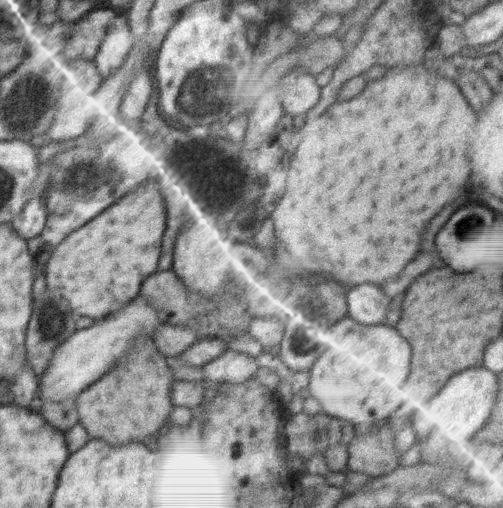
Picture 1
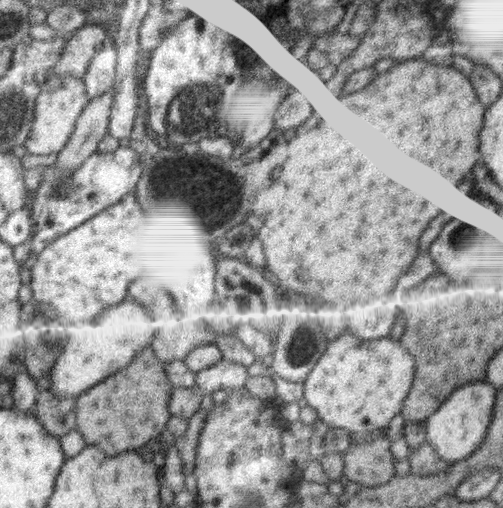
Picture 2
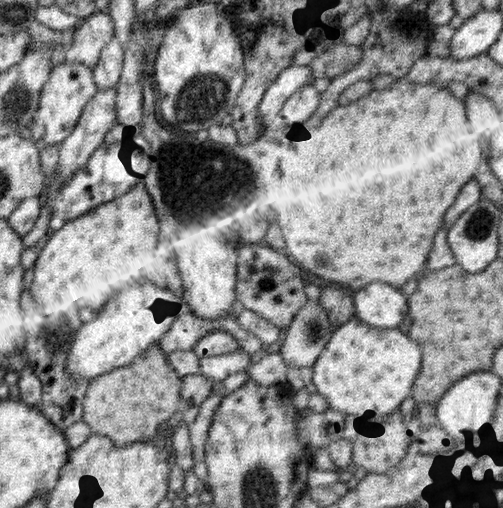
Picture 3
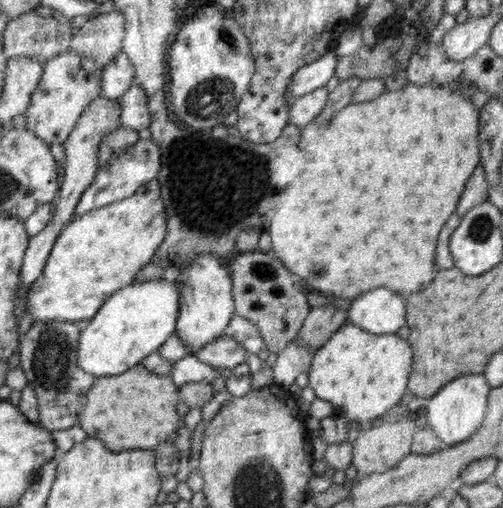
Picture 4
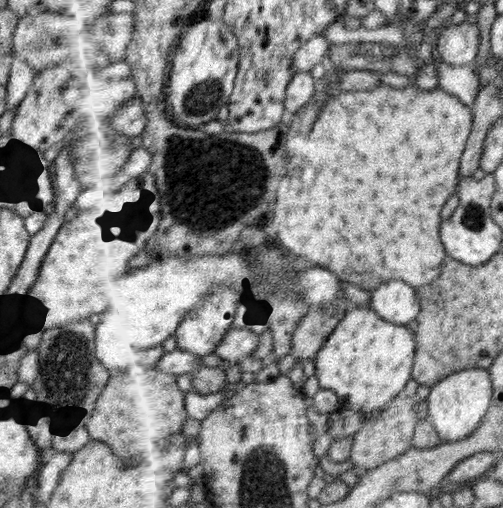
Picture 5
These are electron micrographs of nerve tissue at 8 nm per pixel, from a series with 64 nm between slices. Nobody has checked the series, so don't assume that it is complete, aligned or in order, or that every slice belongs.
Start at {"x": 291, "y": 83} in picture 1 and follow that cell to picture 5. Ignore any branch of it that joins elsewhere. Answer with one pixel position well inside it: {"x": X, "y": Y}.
{"x": 302, "y": 86}

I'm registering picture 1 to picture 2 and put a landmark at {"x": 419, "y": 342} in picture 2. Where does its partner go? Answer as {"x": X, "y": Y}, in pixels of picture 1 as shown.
{"x": 415, "y": 332}

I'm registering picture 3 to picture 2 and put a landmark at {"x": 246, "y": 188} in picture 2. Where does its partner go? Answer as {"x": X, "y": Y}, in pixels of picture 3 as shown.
{"x": 255, "y": 178}

